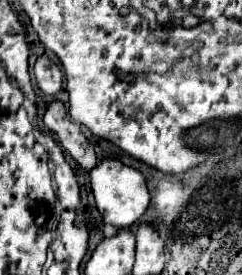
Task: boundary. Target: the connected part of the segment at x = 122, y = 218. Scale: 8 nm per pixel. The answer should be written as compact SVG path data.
M118 159L100 161L90 171L90 183L92 183L92 193L94 193L94 199L96 199L96 207L102 213L104 223L116 227L118 231L128 229L148 209L150 193L148 193L148 187L146 187L146 181L144 181L142 173L136 171L134 167L128 167L128 165L120 163Z

